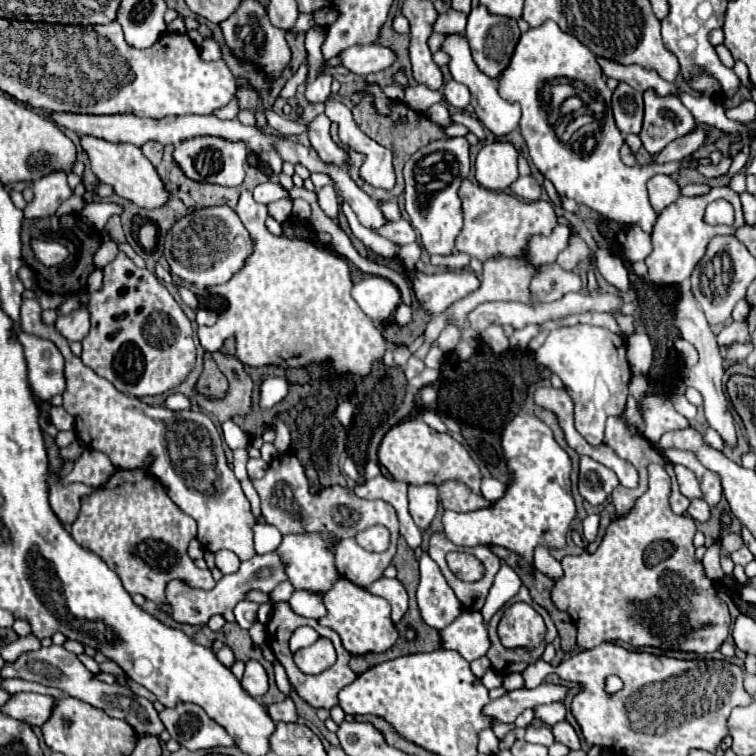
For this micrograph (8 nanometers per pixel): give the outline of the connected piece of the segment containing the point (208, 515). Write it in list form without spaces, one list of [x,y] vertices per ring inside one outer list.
[[[23,299],[19,325],[21,331],[29,335],[53,341],[65,357],[63,375],[67,387],[63,407],[75,417],[75,435],[85,447],[105,453],[117,469],[141,469],[145,461],[151,459],[149,473],[167,487],[171,501],[185,515],[197,521],[197,539],[205,551],[229,549],[241,561],[255,555],[251,529],[255,517],[247,497],[243,495],[241,483],[227,465],[219,431],[207,415],[193,413],[191,409],[169,411],[163,407],[151,407],[117,391],[109,381],[99,377],[71,353],[69,343],[55,331],[53,325],[41,323],[41,307],[37,299]]]

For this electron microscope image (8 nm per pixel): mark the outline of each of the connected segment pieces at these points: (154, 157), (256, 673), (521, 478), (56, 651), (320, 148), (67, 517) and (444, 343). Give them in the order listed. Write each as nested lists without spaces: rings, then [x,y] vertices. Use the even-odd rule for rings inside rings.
[[[147,141],[141,149],[143,149],[145,157],[157,167],[159,161],[161,161],[161,157],[163,157],[163,145],[159,141]]]
[[[249,661],[245,665],[245,675],[241,679],[241,685],[243,689],[253,697],[253,699],[259,699],[267,693],[267,673],[265,669],[261,667],[261,663],[257,661]]]
[[[525,411],[517,413],[503,431],[503,453],[507,457],[513,481],[505,495],[489,509],[473,513],[443,513],[443,531],[455,543],[463,547],[475,545],[501,545],[523,557],[521,565],[533,563],[533,549],[537,545],[565,547],[569,523],[575,517],[575,503],[571,497],[571,459],[553,439],[551,429],[535,415]]]
[[[51,645],[51,647],[41,647],[39,651],[29,651],[19,655],[15,661],[5,661],[3,669],[1,669],[1,677],[3,679],[11,679],[11,677],[19,677],[25,681],[35,681],[41,685],[49,685],[49,687],[59,687],[65,691],[65,695],[69,697],[77,697],[93,707],[101,707],[109,717],[115,719],[123,719],[125,723],[129,723],[137,735],[159,735],[165,727],[153,707],[151,701],[135,695],[129,687],[121,687],[121,685],[107,685],[103,681],[93,679],[93,673],[89,669],[85,669],[85,665],[77,659],[75,653],[65,651],[59,645]]]
[[[319,115],[309,123],[311,147],[317,151],[317,155],[323,163],[349,171],[349,153],[343,147],[337,147],[337,143],[331,139],[329,125],[331,125],[331,121],[325,115]]]
[[[57,479],[55,485],[49,491],[49,503],[51,511],[57,515],[57,519],[63,525],[71,525],[79,513],[81,513],[81,501],[83,497],[89,497],[95,489],[83,483],[71,483],[71,485],[61,485]]]
[[[449,325],[449,327],[445,327],[445,329],[441,331],[441,335],[439,335],[439,339],[437,339],[437,345],[439,345],[441,351],[447,353],[447,351],[453,351],[453,349],[455,349],[455,345],[459,343],[459,339],[461,339],[461,329]]]

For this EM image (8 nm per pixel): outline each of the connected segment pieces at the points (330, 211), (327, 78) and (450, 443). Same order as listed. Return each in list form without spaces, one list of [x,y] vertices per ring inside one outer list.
[[[325,185],[319,193],[317,193],[317,197],[319,197],[319,205],[321,205],[321,209],[331,217],[331,219],[337,219],[337,211],[339,211],[339,201],[337,201],[337,195],[335,195],[335,191],[333,191],[333,187],[329,187],[329,185]]]
[[[319,75],[313,83],[307,83],[307,91],[305,91],[307,101],[325,103],[331,95],[331,81],[333,81],[331,75]]]
[[[420,416],[409,418],[389,429],[389,433],[383,437],[379,445],[379,461],[391,473],[393,479],[403,481],[407,485],[439,485],[447,479],[453,479],[461,481],[473,493],[481,495],[481,471],[471,459],[469,451],[451,435],[433,431]]]

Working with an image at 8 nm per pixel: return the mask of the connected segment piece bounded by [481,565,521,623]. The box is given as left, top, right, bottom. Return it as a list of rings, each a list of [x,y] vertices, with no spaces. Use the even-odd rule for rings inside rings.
[[[503,565],[495,577],[495,583],[489,591],[489,597],[487,597],[487,603],[485,607],[481,609],[481,615],[483,615],[483,621],[487,623],[491,619],[491,615],[503,605],[507,603],[521,587],[521,579],[519,575],[509,567],[509,565]]]

